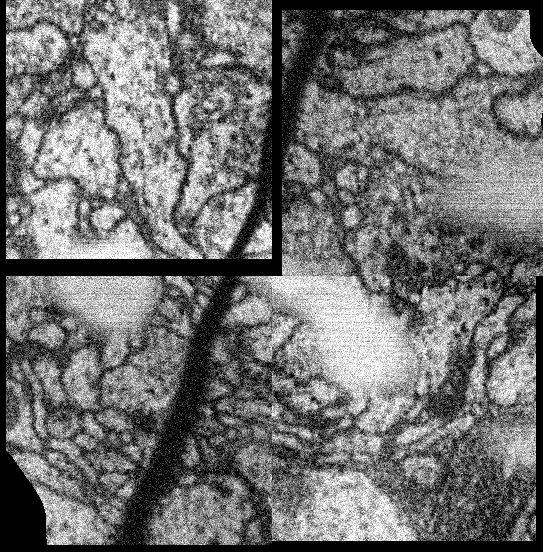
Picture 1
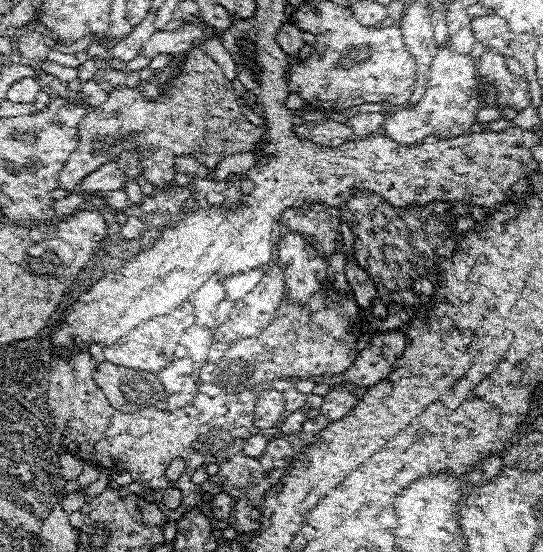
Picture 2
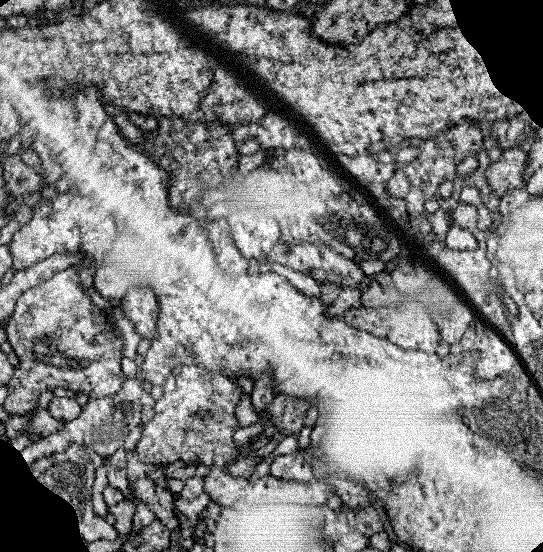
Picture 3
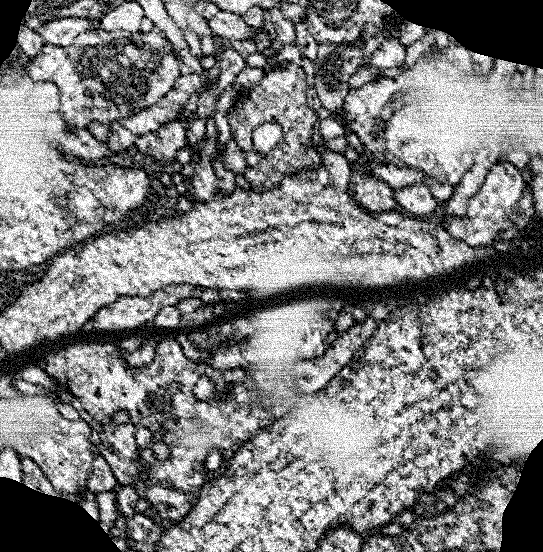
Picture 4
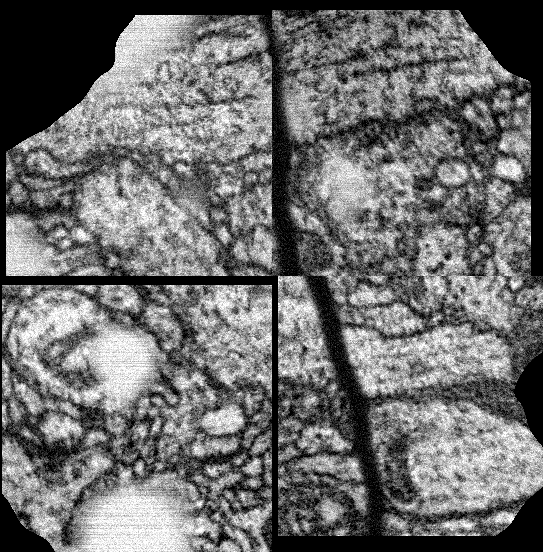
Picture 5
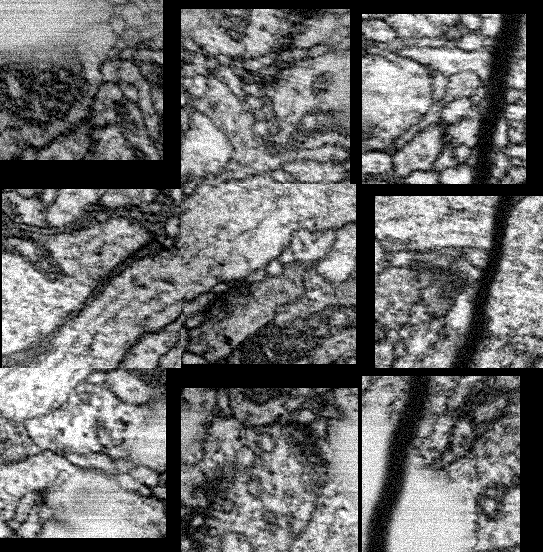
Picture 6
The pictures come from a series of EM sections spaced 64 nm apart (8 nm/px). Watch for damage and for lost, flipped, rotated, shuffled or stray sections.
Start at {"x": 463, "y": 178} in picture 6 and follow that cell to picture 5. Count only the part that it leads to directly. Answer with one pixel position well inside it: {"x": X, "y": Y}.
{"x": 83, "y": 235}

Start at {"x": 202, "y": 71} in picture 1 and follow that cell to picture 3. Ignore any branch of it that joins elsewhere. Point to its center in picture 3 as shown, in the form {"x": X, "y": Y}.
{"x": 199, "y": 157}

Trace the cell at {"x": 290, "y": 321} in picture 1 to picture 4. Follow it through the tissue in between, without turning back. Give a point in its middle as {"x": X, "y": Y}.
{"x": 189, "y": 306}

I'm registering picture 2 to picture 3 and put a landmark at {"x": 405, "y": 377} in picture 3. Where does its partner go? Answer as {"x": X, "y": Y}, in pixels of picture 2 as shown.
{"x": 102, "y": 318}

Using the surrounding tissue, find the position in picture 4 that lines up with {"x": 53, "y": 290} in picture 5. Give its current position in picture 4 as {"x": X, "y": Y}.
{"x": 466, "y": 174}

